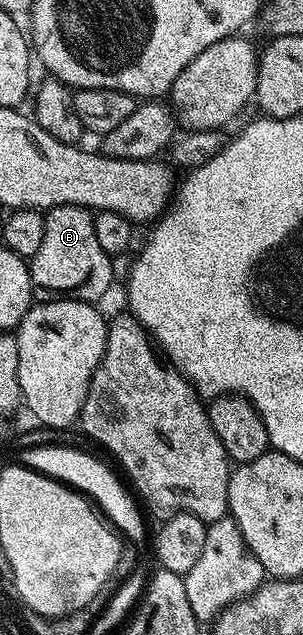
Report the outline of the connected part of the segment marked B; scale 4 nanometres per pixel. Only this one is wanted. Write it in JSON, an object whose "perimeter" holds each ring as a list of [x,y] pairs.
{"perimeter":[[[65,204],[49,209],[45,213],[44,242],[40,250],[29,257],[30,281],[34,287],[33,299],[38,302],[48,300],[84,300],[98,302],[110,288],[114,280],[112,258],[100,250],[96,239],[93,215],[87,209]]]}

